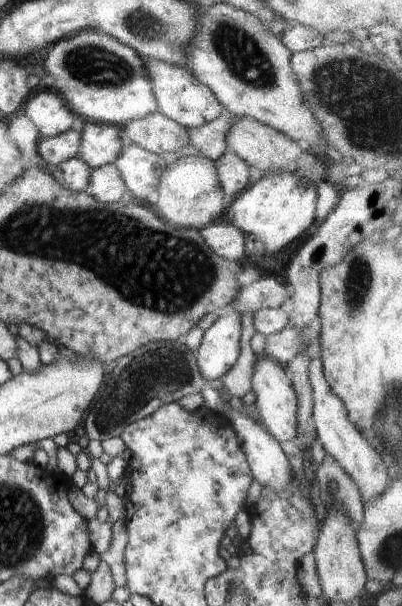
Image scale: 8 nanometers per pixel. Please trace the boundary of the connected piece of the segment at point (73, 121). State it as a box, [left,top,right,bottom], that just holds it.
[24,89,79,138]

